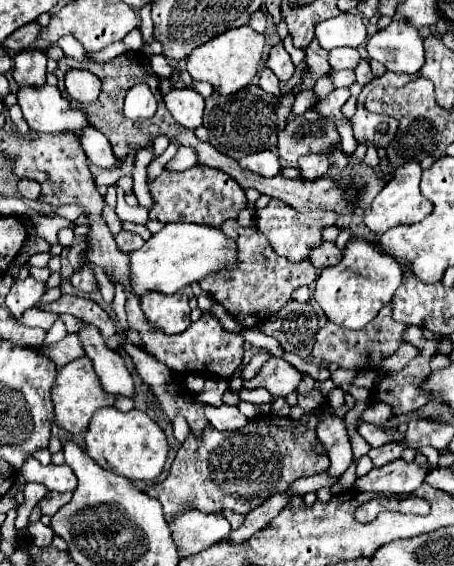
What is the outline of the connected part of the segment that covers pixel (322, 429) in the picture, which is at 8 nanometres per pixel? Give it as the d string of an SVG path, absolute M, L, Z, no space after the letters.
M328 403L320 411L324 413L324 419L320 421L316 433L318 433L318 439L326 447L326 453L330 457L328 474L332 477L340 477L348 469L348 465L352 463L352 449L350 449L348 431L344 427L344 419L330 415Z

